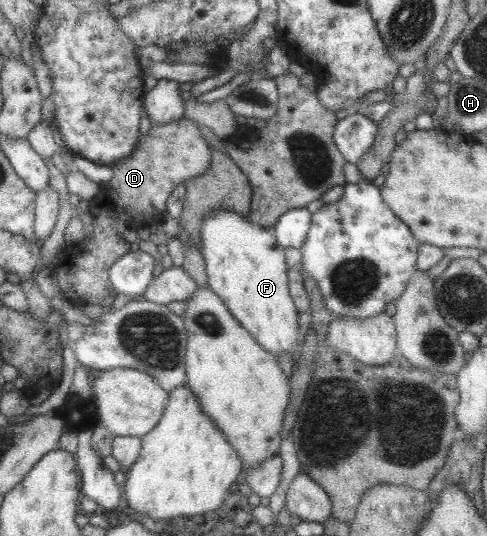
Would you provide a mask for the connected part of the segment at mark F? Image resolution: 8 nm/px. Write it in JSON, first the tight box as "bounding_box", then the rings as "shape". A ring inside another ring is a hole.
{"bounding_box":[200,207,299,357],"shape":[[[216,207],[212,213],[209,213],[207,217],[203,219],[202,225],[200,226],[200,253],[205,261],[205,270],[208,280],[208,288],[210,288],[228,308],[228,311],[234,316],[234,319],[258,342],[258,345],[265,349],[268,353],[271,353],[274,357],[278,357],[281,353],[287,351],[291,356],[296,356],[294,348],[297,346],[297,341],[299,338],[297,311],[295,310],[295,305],[291,300],[289,294],[289,287],[287,282],[287,269],[286,264],[284,264],[284,249],[276,243],[275,236],[271,229],[260,227],[244,218],[240,215],[236,215],[232,209],[227,207]]]}

